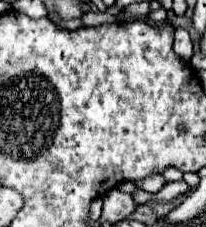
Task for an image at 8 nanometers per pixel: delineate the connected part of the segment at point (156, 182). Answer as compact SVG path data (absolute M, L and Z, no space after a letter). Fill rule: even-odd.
M151 175L149 179L143 179L143 181L139 181L139 183L137 183L137 187L139 187L139 189L149 191L149 193L157 193L163 185L165 185L165 181L163 181L163 177L161 177L161 175Z

